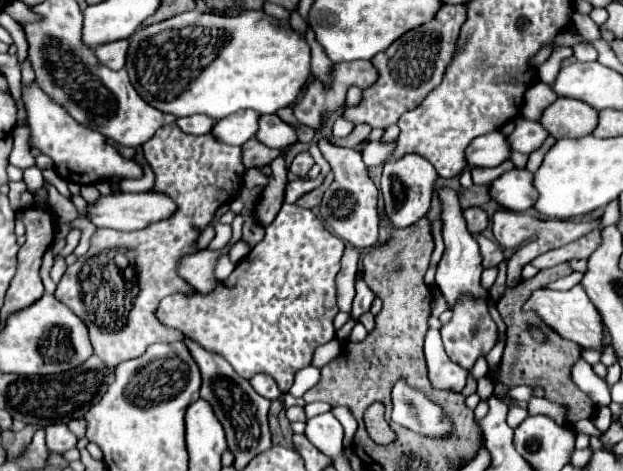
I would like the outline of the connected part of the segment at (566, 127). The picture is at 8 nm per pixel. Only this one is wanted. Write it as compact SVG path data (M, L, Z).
M558 97L552 105L548 105L548 109L538 119L538 123L554 139L562 139L562 137L578 139L594 131L598 123L598 111L594 111L590 105L578 99Z

